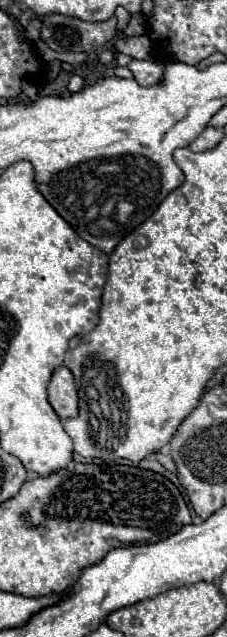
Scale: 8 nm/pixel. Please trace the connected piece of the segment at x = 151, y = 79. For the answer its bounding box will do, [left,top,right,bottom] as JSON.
[128,60,162,86]

